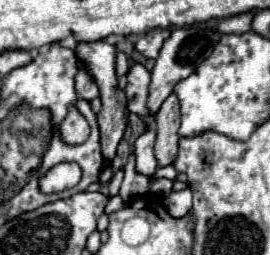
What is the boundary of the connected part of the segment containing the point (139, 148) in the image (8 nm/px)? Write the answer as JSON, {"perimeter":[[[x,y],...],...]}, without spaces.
{"perimeter":[[[146,128],[138,140],[136,140],[136,170],[152,176],[156,172],[156,158],[154,158],[154,142],[156,142],[156,130]]]}

